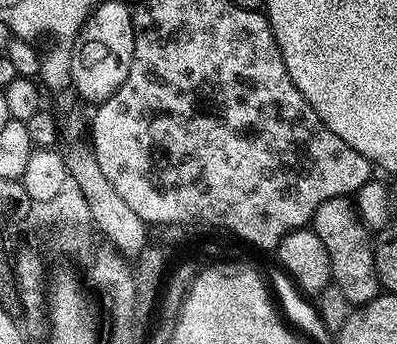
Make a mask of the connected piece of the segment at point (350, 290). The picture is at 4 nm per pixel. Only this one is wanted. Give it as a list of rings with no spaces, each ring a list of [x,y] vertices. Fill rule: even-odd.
[[[345,196],[328,198],[328,202],[324,202],[324,206],[316,210],[312,227],[320,242],[324,242],[324,250],[328,250],[330,279],[343,292],[344,298],[348,298],[351,306],[367,304],[379,296],[374,240],[370,229],[366,228],[362,219],[358,217],[353,199]]]

